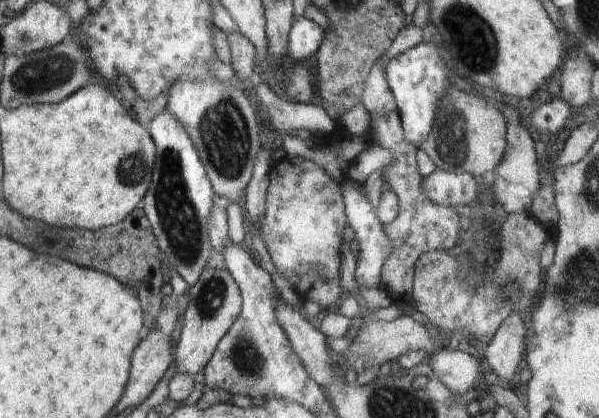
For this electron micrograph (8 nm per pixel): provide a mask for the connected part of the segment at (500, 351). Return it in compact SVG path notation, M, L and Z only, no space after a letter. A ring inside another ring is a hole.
M509 315L485 347L486 370L499 379L514 382L524 365L525 327L519 315Z

